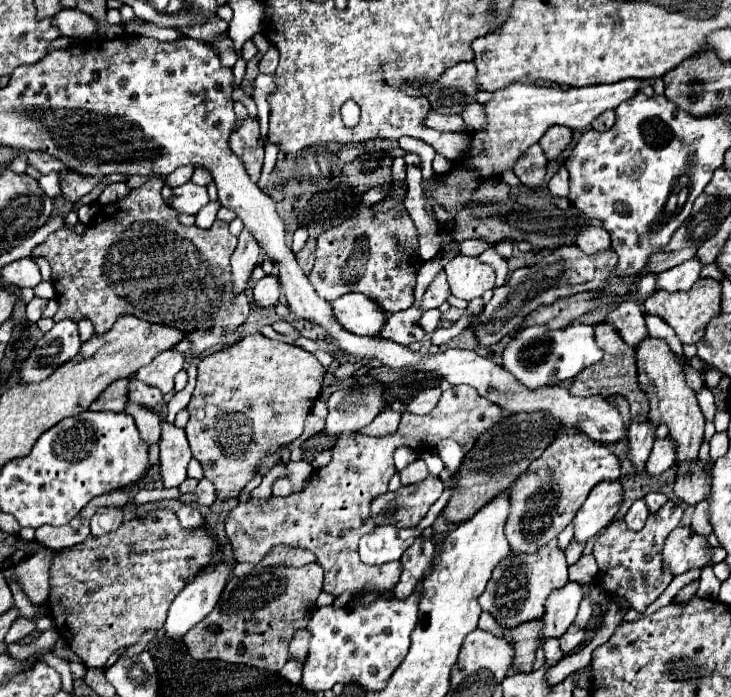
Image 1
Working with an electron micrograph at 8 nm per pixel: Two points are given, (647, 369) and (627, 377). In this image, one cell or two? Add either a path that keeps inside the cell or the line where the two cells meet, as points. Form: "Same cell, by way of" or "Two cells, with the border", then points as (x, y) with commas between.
Two cells, with the border (635, 348), (637, 355), (638, 381), (640, 387), (642, 388), (642, 391), (645, 391), (648, 394), (650, 402), (650, 410), (647, 419)

